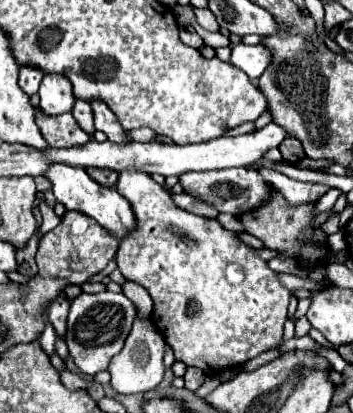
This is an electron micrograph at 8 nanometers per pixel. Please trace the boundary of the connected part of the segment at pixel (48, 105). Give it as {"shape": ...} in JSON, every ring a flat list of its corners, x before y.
{"shape":[[46,74,38,94,40,94,40,110,50,116,70,112,76,102,72,94,72,84,68,82,68,78,64,78,64,74]]}

